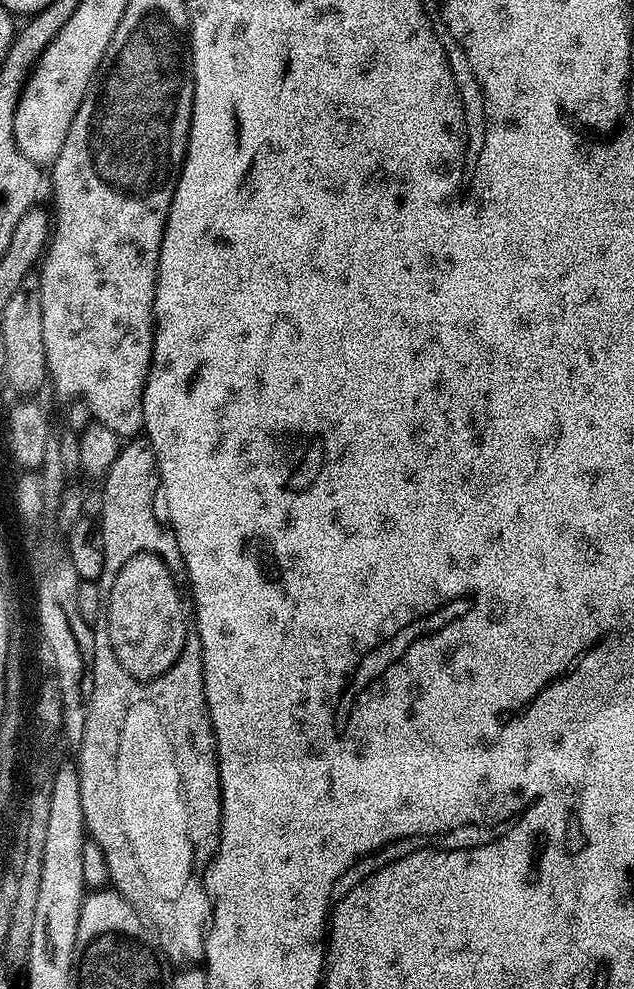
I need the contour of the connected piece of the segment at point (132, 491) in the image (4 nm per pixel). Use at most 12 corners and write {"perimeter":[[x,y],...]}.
{"perimeter":[[132,438],[102,481],[98,519],[111,586],[132,555],[179,557],[156,517],[152,445]]}

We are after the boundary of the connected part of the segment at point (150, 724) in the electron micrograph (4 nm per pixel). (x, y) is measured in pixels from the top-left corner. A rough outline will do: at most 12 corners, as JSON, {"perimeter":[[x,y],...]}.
{"perimeter":[[91,625],[87,835],[173,965],[212,923],[202,642],[144,683]]}

